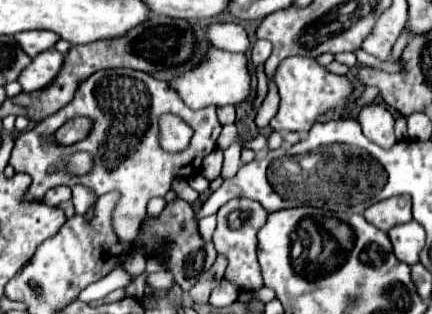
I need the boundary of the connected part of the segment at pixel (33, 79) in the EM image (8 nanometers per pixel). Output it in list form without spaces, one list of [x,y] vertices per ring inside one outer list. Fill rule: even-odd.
[[[46,49],[46,53],[34,57],[30,65],[22,69],[22,73],[18,75],[18,83],[22,85],[22,91],[30,93],[50,85],[62,67],[62,61],[64,57],[56,49]]]

